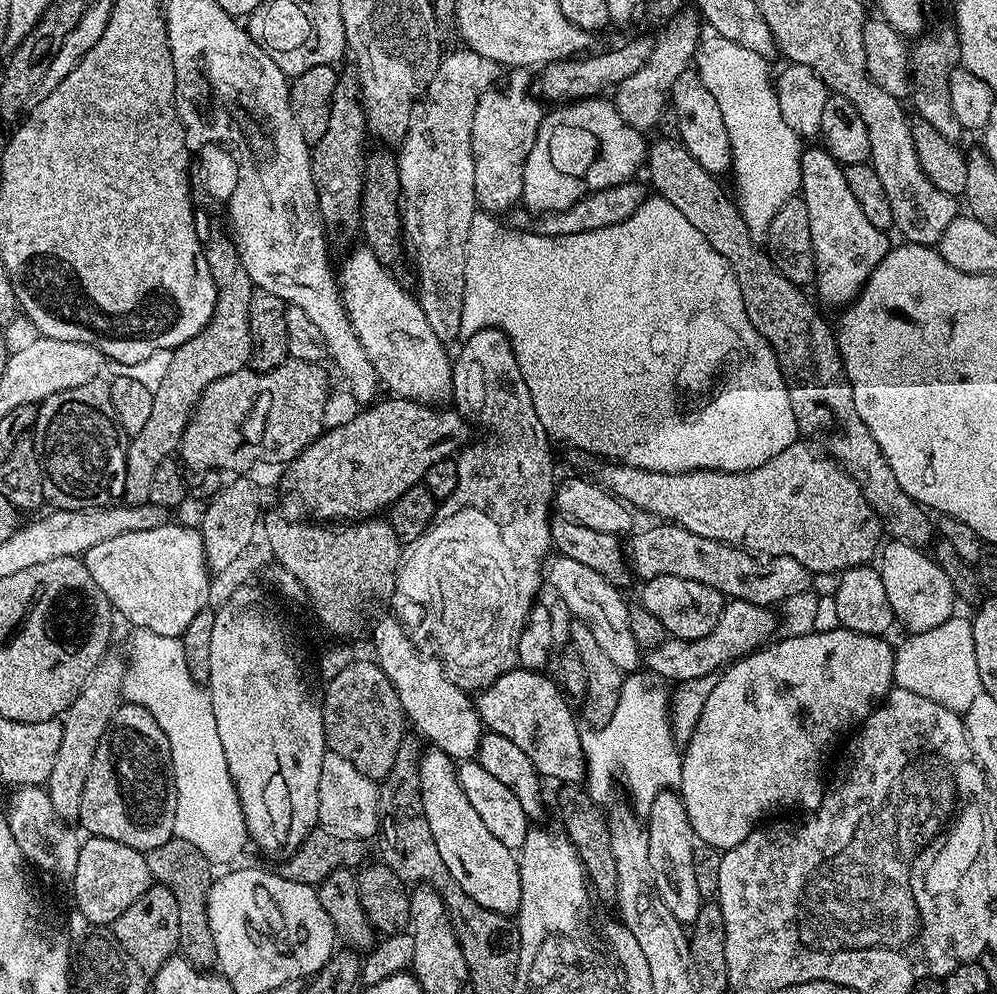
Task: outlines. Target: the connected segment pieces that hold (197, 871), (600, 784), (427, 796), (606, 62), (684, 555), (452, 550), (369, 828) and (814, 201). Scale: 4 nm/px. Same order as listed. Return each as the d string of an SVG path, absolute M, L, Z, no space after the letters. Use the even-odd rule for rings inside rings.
M173 838L162 842L146 853L148 865L155 883L166 886L170 894L174 894L174 902L178 902L178 945L179 955L185 956L191 964L205 970L216 964L214 938L208 925L208 891L212 889L214 868L190 842Z
M637 670L624 676L622 689L622 707L618 715L609 724L593 727L592 732L580 732L580 751L584 753L586 769L586 791L590 799L603 802L612 792L612 783L616 775L624 779L626 787L641 806L651 804L659 792L671 789L680 782L681 749L676 749L676 740L680 746L686 746L698 726L698 718L702 714L702 706L706 698L710 698L713 681L703 676L697 680L685 680L675 685L676 693L672 696L672 724L668 721L668 688L669 681L663 680L658 674L647 670Z
M429 747L420 758L420 789L422 790L422 804L424 817L430 822L430 834L434 834L434 843L438 845L438 854L442 854L442 862L446 862L446 870L466 890L478 906L486 910L494 910L498 914L511 917L520 909L520 866L513 849L502 846L490 830L486 830L486 822L478 818L478 810L474 806L460 785L457 765L452 757L443 752L441 748Z
M640 36L637 40L628 40L621 48L612 48L609 52L600 52L597 56L580 54L575 58L557 58L541 67L540 72L535 73L530 88L541 101L549 105L559 106L565 102L584 100L597 97L603 88L611 89L619 86L634 70L638 70L650 58L652 53L652 40L649 37Z
M656 522L653 525L653 528L642 529L626 544L627 563L635 575L637 572L641 576L641 581L653 580L655 576L669 576L702 582L702 586L718 590L728 600L745 600L765 606L779 605L790 598L790 594L806 592L813 587L813 573L794 558L758 556L744 548L737 548L735 544L714 542L714 538L690 534L690 530L671 522Z
M477 328L469 336L472 337L461 346L460 357L455 357L452 366L452 391L450 396L453 401L456 399L455 411L459 412L469 425L477 424L488 436L474 441L464 453L461 451L455 457L456 489L452 491L452 495L446 501L449 512L444 517L441 515L429 527L427 532L417 536L415 540L407 545L398 562L398 567L401 570L406 570L406 576L404 576L406 590L414 590L414 582L418 582L422 586L422 590L428 590L428 594L432 596L430 600L434 600L434 604L440 606L440 616L444 618L444 622L442 622L444 626L440 626L440 632L436 632L434 636L428 636L428 638L434 638L430 648L432 652L436 651L440 655L438 660L443 667L445 676L448 677L450 682L454 682L454 686L465 690L479 690L497 680L503 672L508 672L511 668L517 667L516 637L520 635L520 629L524 627L524 621L534 607L532 599L535 598L536 591L542 588L542 561L549 555L552 548L548 511L551 513L554 508L557 481L552 480L552 475L556 472L555 466L552 465L552 447L554 447L554 444L548 431L542 426L542 422L538 422L538 410L534 410L530 390L526 390L526 382L522 378L522 370L518 370L518 362L512 349L511 340L507 339L499 328Z
M325 751L318 774L318 824L338 836L368 842L380 830L380 789L377 781L371 780L342 754Z
M822 146L816 148L805 147L800 153L800 190L799 195L806 202L806 214L810 214L810 238L814 246L814 258L816 259L816 275L814 277L814 289L820 295L819 303L840 304L847 306L864 288L864 283L870 278L870 274L882 262L882 258L890 250L890 243L885 233L858 206L858 198L850 194L850 186L846 186L844 168Z

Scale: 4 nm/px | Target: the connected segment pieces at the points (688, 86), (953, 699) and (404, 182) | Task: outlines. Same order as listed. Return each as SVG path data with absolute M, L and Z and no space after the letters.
M685 74L676 79L670 93L670 108L676 111L676 136L684 149L708 172L727 173L732 164L730 134L726 134L726 122L722 122L722 110L718 110L714 94L706 90L699 76Z
M954 614L942 626L934 626L934 630L918 632L907 637L901 648L895 649L894 668L892 678L895 687L905 688L914 694L922 694L922 698L931 698L952 712L961 714L967 712L970 702L978 698L981 692L980 675L978 674L978 658L974 655L974 630L971 619L966 615Z
M460 46L457 52L450 51L444 54L441 58L441 65L439 67L439 75L433 79L430 84L430 104L420 115L418 130L411 133L403 141L402 149L398 152L398 159L400 165L400 180L401 180L401 197L402 204L402 217L403 217L403 235L406 237L407 243L412 244L414 252L416 254L416 266L418 268L418 278L420 280L420 292L418 291L418 299L423 306L425 314L429 318L435 317L435 312L438 308L446 305L450 305L452 313L458 314L461 310L461 306L464 304L464 292L465 292L465 264L466 254L468 253L468 236L474 230L474 223L472 219L475 218L476 212L478 213L478 205L476 202L476 191L474 190L474 154L472 153L472 123L474 122L474 110L476 104L480 101L480 95L484 93L487 88L493 87L497 83L498 66L490 58L486 58L482 54L473 52L471 48L467 46Z

